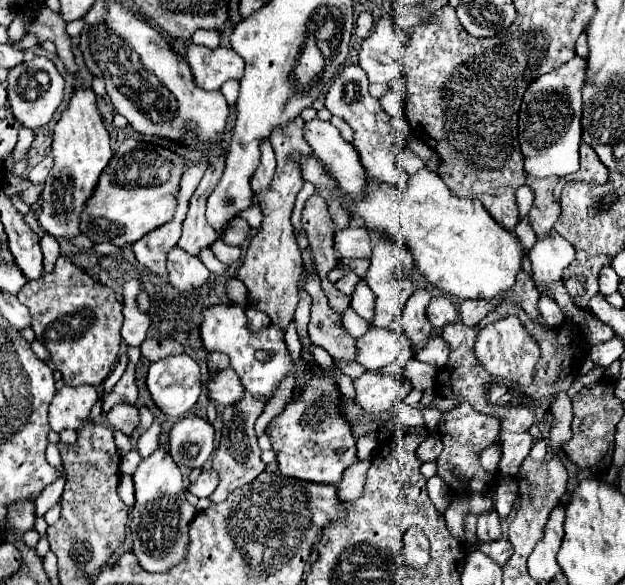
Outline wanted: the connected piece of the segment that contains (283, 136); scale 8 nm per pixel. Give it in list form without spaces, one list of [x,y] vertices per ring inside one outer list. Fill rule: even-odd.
[[[296,118],[288,126],[276,128],[270,134],[270,144],[276,152],[276,174],[274,174],[270,190],[258,196],[260,206],[264,210],[262,232],[258,232],[250,240],[246,258],[238,270],[238,278],[246,284],[252,306],[266,312],[272,318],[272,324],[278,324],[280,328],[286,328],[294,316],[294,310],[298,304],[298,280],[300,280],[300,270],[302,270],[298,242],[294,238],[294,228],[290,224],[294,200],[302,188],[302,176],[300,176],[302,170],[300,170],[300,164],[292,160],[292,154],[302,154],[302,156],[312,154],[310,144],[306,144],[302,136],[302,124],[304,120]]]

